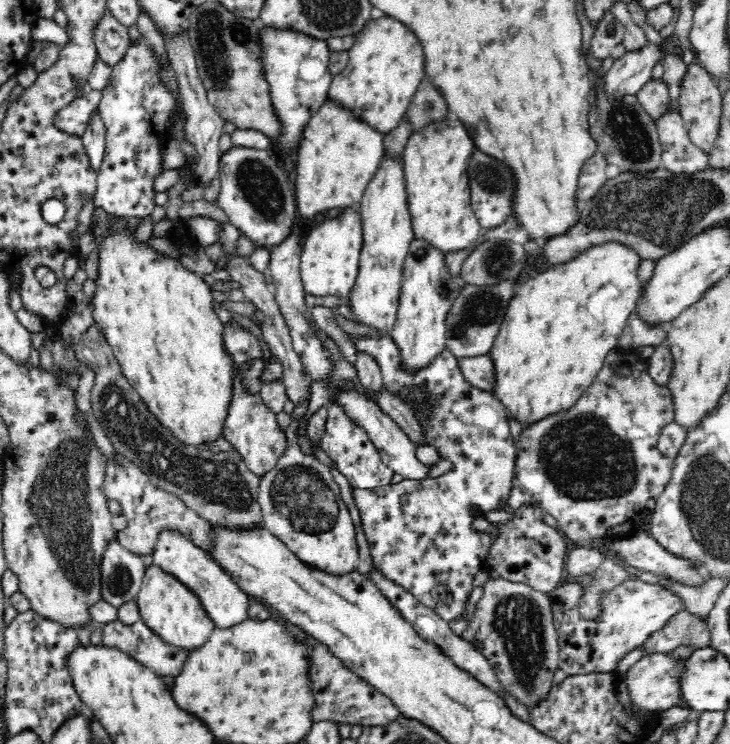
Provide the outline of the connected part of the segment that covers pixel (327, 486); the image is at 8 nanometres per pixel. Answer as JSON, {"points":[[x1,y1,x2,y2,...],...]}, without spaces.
{"points":[[306,397,294,407,285,431,289,436,288,448,282,460,277,460,272,470,259,477,257,499,264,527,283,541,302,562,329,573,347,573,356,569,360,560,355,526,330,469,316,456,301,453,298,430,308,415,308,406,309,398]]}

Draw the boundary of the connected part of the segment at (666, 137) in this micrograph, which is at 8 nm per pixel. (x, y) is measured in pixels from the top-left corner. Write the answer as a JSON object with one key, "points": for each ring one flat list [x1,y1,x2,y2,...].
{"points":[[668,104,668,114,655,123,662,147,661,168,674,174,694,174,708,168,707,153,690,140,678,109]]}

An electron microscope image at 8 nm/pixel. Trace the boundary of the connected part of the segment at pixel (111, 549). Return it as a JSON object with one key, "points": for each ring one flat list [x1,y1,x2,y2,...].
{"points":[[115,539,108,543,102,558,102,598,119,607,136,600,146,566,141,555,128,552]]}

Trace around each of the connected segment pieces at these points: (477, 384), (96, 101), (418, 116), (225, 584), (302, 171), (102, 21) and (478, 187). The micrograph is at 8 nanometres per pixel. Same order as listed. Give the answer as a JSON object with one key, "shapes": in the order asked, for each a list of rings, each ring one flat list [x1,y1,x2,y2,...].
{"shapes":[[[490,355,460,360,462,373,475,388,494,391,497,386,496,365]],[[89,89,86,96,77,97,66,103,62,109,53,116,53,125,62,132,82,136,85,131,85,124,93,110,97,110,102,98,101,90]],[[422,79,405,116,410,117,412,127,417,131,426,123,439,121,446,116,446,100,430,80]],[[163,528,156,537,151,555,154,564,178,577,178,580,197,593,202,606,218,627,227,627,248,617,247,604,250,598,215,562,207,557,206,551,195,545,185,533,177,529]],[[329,97,312,115,297,152,295,193,301,223,312,225,318,222,319,214,332,208,358,206,368,181,381,163,385,134,370,126,352,109]],[[107,6,93,26,92,39,98,56,110,65,122,58,131,43,128,27,118,21]],[[477,149,470,160,469,177,472,208,481,228,485,231,504,224,512,215,514,200,517,196,517,182,512,167,500,162,498,157,494,158]]]}

